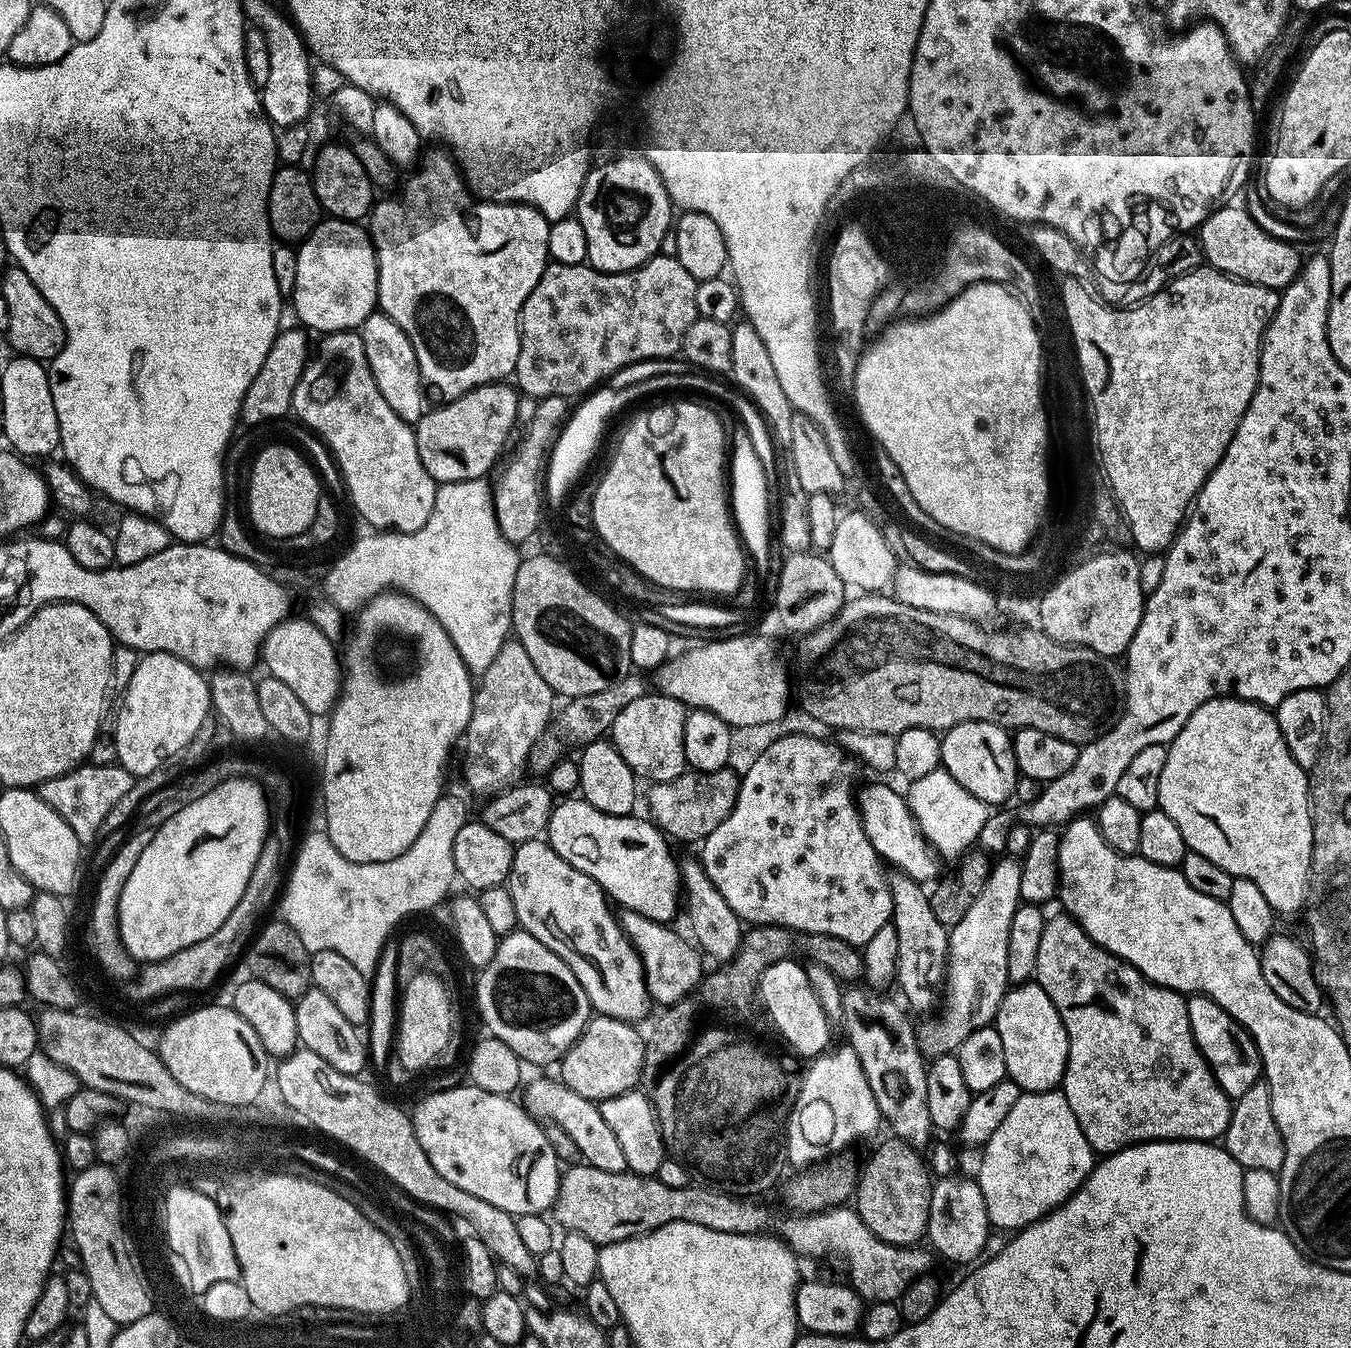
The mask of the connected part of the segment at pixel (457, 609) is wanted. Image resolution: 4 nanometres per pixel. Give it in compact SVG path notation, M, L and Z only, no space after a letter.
M487 479L441 484L434 498L434 510L426 518L426 526L416 532L376 530L373 536L356 540L322 577L323 595L338 610L346 614L362 608L374 596L389 590L399 590L412 596L450 634L462 662L473 674L482 674L498 658L498 650L512 632L512 595L514 578L518 574L522 556L517 545L502 534L492 505L492 484Z

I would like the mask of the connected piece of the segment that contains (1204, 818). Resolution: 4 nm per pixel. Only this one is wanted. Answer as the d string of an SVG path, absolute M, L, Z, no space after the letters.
M1213 696L1202 702L1194 714L1178 730L1178 734L1167 745L1166 766L1162 766L1162 778L1158 778L1158 808L1159 811L1170 814L1182 838L1186 842L1189 852L1202 854L1202 858L1210 858L1217 866L1222 866L1233 878L1249 880L1262 890L1266 902L1270 902L1273 913L1292 916L1304 907L1304 898L1308 894L1308 871L1312 861L1312 806L1310 803L1310 776L1305 768L1298 766L1282 738L1282 730L1276 721L1275 711L1269 710L1263 704L1255 704L1249 700L1240 700L1237 696Z

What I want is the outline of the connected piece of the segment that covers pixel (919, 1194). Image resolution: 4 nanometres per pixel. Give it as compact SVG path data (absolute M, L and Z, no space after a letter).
M896 1137L886 1138L859 1171L854 1207L876 1237L891 1245L913 1247L927 1235L934 1182L925 1159L923 1162L920 1158L919 1149Z

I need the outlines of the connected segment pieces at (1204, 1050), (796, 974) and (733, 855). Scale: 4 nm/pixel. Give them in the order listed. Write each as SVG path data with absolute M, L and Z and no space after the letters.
M1192 994L1187 997L1187 1001L1190 1030L1202 1058L1206 1058L1218 1086L1229 1100L1234 1102L1242 1098L1242 1094L1246 1094L1246 1090L1257 1084L1262 1076L1260 1055L1251 1034L1209 996Z
M795 959L779 960L771 964L758 981L758 1000L764 1003L768 1016L772 1019L771 1027L777 1028L779 1039L783 1040L797 1056L815 1058L829 1051L833 1043L833 1025L828 1023L826 1014L818 1002L818 994L810 986L807 967L795 964Z
M796 732L793 736L780 736L773 744L768 744L756 757L752 760L752 765L749 766L745 772L742 772L740 776L740 789L738 790L738 798L736 799L736 805L734 810L730 810L730 814L726 818L726 822L722 822L718 825L714 831L709 834L708 837L702 842L704 848L698 853L698 859L703 864L706 874L710 878L710 882L714 882L714 886L718 886L718 894L722 894L722 898L726 898L726 903L730 905L730 910L734 910L734 914L740 916L741 921L747 922L749 925L755 926L758 924L772 924L775 928L786 928L791 930L793 933L807 934L813 936L814 934L826 934L827 936L833 936L834 938L842 938L842 942L850 942L857 946L863 946L866 942L870 942L870 938L874 938L874 934L878 934L878 930L882 930L882 926L886 926L892 919L892 895L888 889L889 877L884 876L885 865L880 859L880 855L874 850L874 846L870 846L870 838L866 838L866 830L862 826L860 821L860 810L858 807L857 797L854 795L854 788L852 792L852 779L856 776L857 761L853 759L848 752L840 747L839 743L833 742L832 744L828 740L819 740L816 736L803 736L802 733Z

